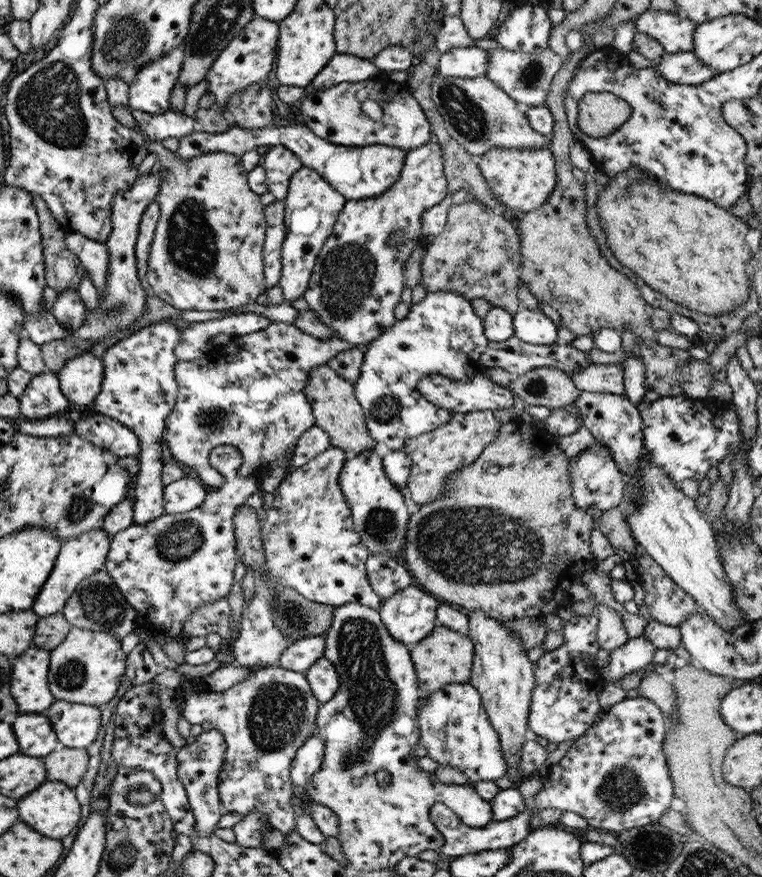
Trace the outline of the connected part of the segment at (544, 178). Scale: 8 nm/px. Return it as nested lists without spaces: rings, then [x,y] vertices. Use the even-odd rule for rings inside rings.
[[[493,148],[485,152],[476,165],[485,183],[489,185],[493,197],[504,204],[507,210],[514,208],[524,213],[535,210],[537,206],[545,204],[557,182],[555,163],[548,149],[535,151]]]

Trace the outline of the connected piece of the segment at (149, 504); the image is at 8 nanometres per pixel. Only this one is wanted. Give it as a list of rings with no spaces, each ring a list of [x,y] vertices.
[[[167,319],[151,323],[138,331],[130,334],[126,339],[121,339],[105,350],[101,356],[103,366],[103,381],[101,391],[93,398],[91,410],[103,414],[115,422],[129,428],[139,440],[139,468],[131,478],[133,484],[133,523],[135,525],[145,524],[163,514],[163,490],[164,485],[159,478],[163,462],[161,461],[161,438],[166,430],[166,421],[173,411],[177,397],[177,384],[174,376],[175,359],[173,350],[181,337],[181,331]]]

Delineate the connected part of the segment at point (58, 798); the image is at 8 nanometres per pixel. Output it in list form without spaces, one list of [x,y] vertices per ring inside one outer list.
[[[45,781],[16,801],[18,818],[36,832],[61,841],[79,822],[79,803],[69,786],[61,781]]]

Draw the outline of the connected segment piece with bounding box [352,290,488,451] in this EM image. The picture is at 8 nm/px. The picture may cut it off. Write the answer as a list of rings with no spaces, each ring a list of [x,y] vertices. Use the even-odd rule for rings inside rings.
[[[427,291],[421,301],[408,306],[405,318],[395,321],[375,340],[365,344],[360,374],[353,382],[352,388],[354,398],[362,409],[366,430],[375,444],[381,442],[389,448],[389,451],[403,449],[403,444],[409,438],[432,432],[449,421],[451,412],[424,400],[415,391],[419,378],[440,372],[450,380],[464,382],[484,370],[478,361],[485,351],[488,340],[483,334],[482,320],[473,313],[469,301],[470,299],[455,291]]]

